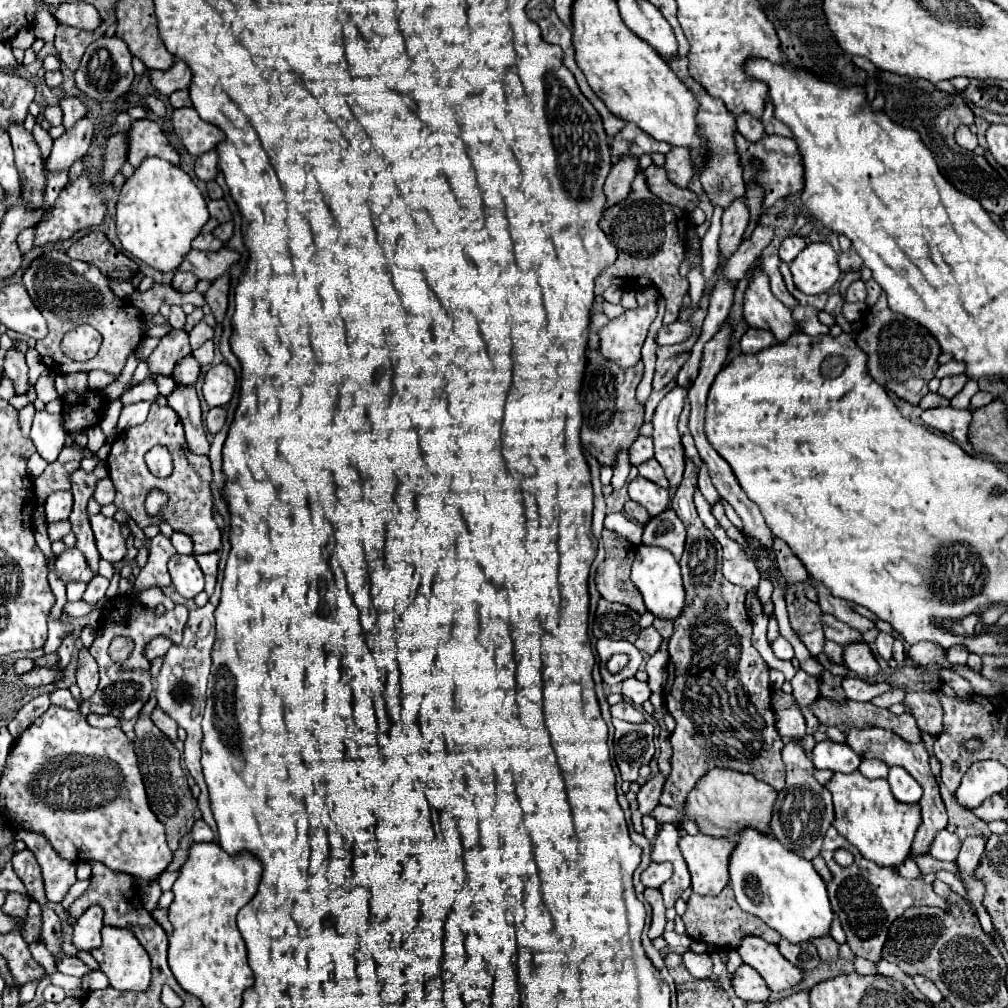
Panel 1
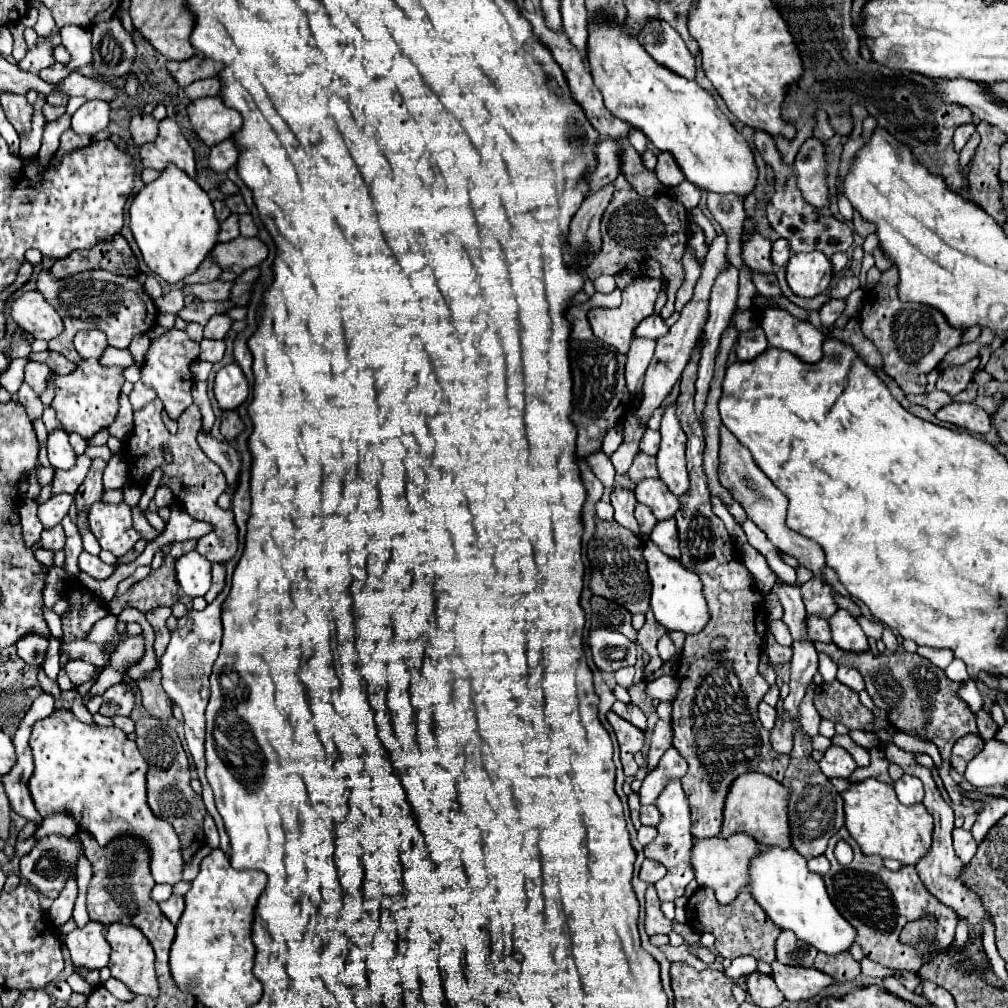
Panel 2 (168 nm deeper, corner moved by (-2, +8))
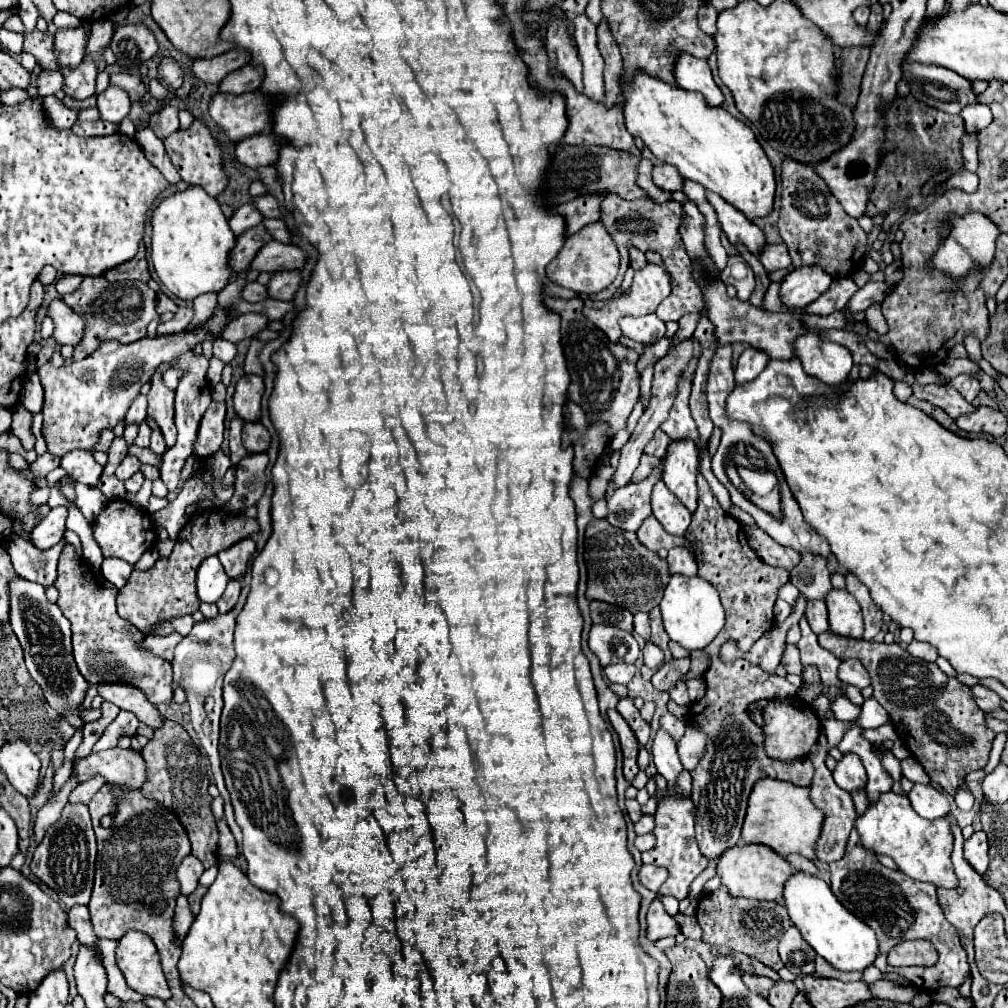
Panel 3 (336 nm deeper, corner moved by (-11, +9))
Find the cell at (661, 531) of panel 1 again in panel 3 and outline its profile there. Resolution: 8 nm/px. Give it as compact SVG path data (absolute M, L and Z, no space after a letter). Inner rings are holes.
M671 548L667 564L669 564L669 574L697 576L697 562L685 548Z

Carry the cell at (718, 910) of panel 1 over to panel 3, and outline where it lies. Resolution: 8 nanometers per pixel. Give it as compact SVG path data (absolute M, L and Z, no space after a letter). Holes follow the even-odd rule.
M719 886L715 892L709 892L703 896L703 900L699 900L695 916L703 930L701 940L711 944L713 948L743 952L759 960L761 964L773 968L775 972L783 968L783 962L777 954L777 944L779 944L779 936L791 926L791 918L787 916L787 908L783 904L767 902L767 900L735 898L727 892L725 886Z

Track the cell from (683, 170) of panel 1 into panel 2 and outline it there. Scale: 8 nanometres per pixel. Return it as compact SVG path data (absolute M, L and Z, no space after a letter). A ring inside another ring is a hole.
M658 153L656 175L668 187L676 187L686 179L686 177L682 177L682 171L678 169L678 163L668 153Z

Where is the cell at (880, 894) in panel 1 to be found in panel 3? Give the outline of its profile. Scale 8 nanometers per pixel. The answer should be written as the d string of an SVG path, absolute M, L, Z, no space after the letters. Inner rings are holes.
M853 830L847 846L847 854L843 860L831 862L831 890L837 900L859 920L871 926L879 938L879 956L875 966L881 972L895 972L915 984L917 992L933 994L943 986L959 988L969 978L969 962L967 954L959 942L955 928L947 922L939 902L937 902L937 888L927 882L911 880L899 870L889 870L881 866L875 854L863 848L859 834ZM925 938L931 940L939 952L937 966L931 968L895 968L887 962L887 954L893 946L901 944L903 940L917 940Z

